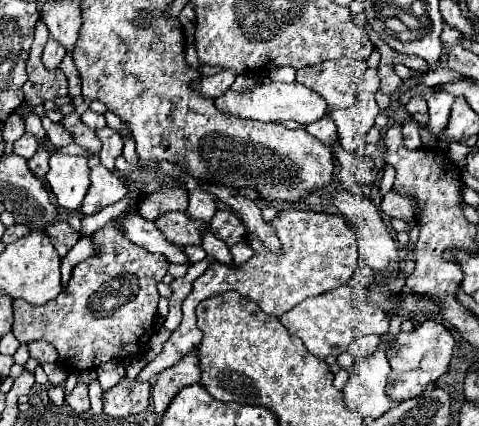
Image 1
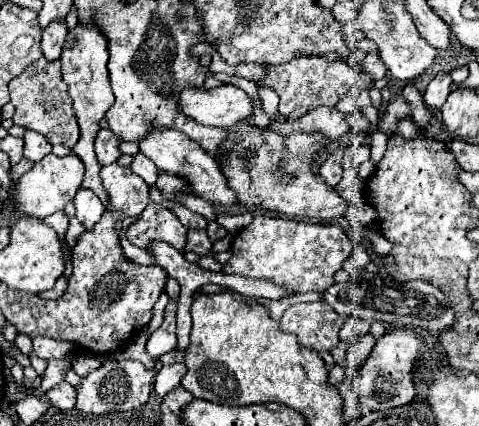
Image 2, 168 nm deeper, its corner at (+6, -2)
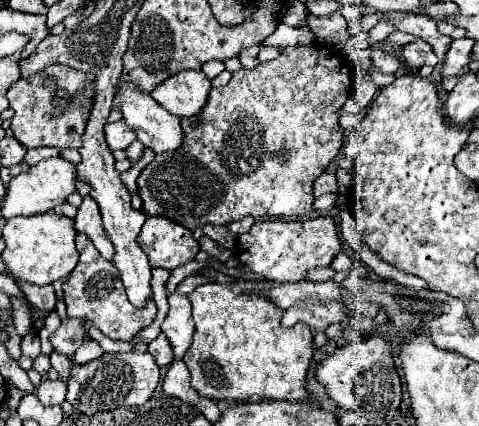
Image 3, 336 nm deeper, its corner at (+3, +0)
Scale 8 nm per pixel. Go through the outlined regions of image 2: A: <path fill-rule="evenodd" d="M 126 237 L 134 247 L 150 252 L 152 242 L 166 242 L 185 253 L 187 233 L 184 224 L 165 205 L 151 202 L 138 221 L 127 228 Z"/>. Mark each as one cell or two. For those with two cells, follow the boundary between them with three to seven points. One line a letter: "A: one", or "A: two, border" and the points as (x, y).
A: one

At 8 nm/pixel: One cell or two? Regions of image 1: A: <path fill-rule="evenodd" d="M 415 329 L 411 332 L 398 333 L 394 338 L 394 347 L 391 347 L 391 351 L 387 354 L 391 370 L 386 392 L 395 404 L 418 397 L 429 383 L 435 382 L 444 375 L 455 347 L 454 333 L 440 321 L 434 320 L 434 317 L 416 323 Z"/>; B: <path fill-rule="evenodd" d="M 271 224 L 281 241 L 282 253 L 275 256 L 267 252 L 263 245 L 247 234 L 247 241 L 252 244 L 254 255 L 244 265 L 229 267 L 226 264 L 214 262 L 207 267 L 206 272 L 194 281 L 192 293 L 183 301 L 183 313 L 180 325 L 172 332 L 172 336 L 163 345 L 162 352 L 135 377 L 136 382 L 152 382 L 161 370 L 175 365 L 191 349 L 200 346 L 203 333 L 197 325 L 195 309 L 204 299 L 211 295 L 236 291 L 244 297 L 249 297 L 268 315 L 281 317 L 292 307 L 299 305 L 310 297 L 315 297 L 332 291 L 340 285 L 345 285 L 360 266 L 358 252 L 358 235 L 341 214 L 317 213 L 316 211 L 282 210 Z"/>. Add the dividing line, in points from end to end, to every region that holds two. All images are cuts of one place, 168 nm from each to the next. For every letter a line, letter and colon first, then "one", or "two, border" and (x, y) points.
A: one
B: one

